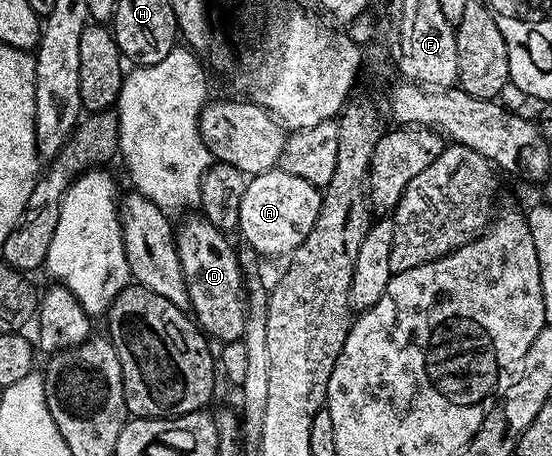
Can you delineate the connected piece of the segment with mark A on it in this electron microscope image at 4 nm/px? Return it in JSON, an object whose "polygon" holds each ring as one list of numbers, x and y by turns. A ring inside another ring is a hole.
{"polygon":[[282,169,252,175,245,185,245,197,241,197,238,234,243,234,244,244,260,257,290,256,313,229,322,200,320,188,305,181,305,177,293,177,293,173]]}

